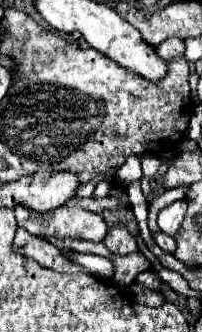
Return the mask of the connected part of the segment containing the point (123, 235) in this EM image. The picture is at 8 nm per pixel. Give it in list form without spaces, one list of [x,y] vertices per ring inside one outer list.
[[[121,224],[115,226],[113,230],[109,230],[107,232],[107,238],[103,242],[115,254],[131,254],[131,252],[137,252],[137,242],[129,234],[129,230],[125,226],[121,226]]]

